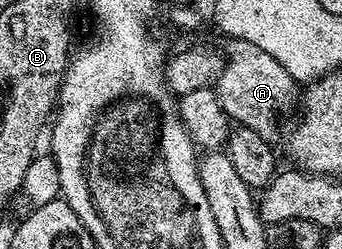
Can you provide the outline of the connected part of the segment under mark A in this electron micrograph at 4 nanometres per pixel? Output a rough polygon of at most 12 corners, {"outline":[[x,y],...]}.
{"outline":[[232,39],[214,84],[233,124],[275,140],[298,84],[270,53]]}

